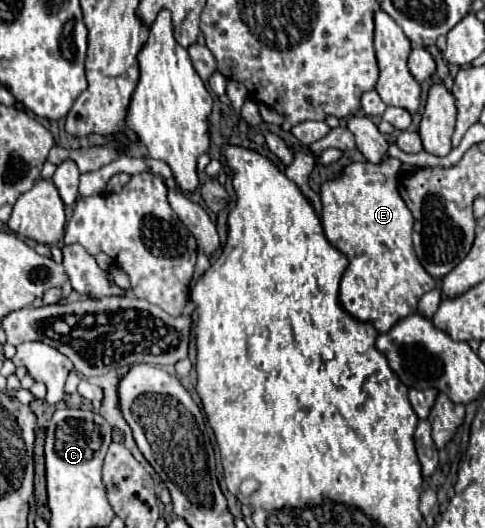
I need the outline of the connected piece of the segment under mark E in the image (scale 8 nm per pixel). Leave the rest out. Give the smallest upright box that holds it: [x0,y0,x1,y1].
[320,157,436,333]

